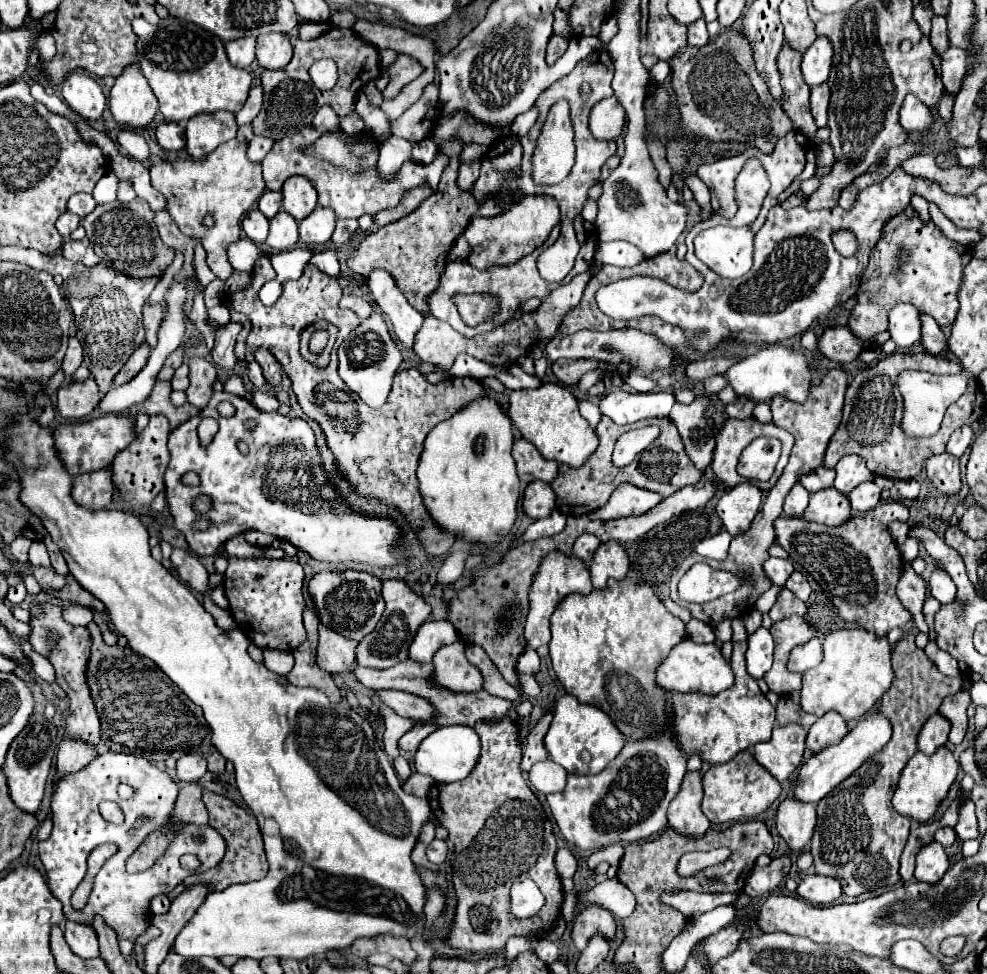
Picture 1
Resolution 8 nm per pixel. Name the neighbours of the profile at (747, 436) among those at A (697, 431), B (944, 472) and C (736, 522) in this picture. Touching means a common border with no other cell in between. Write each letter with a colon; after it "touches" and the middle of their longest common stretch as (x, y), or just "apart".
A: touches (714, 448)
B: apart
C: touches (734, 486)

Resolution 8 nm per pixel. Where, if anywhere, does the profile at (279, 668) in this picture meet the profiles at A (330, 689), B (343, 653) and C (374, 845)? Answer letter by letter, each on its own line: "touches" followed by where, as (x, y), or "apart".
A: touches (293, 664)
B: apart
C: touches (272, 671)

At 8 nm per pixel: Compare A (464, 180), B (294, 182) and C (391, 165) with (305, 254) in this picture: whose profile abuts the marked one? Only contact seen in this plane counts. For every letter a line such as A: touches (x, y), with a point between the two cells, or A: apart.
A: apart
B: apart
C: apart

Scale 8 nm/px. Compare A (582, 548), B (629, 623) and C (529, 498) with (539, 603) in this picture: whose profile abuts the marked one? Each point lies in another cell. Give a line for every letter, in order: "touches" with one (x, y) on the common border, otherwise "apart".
A: touches (580, 558)
B: touches (559, 603)
C: apart

